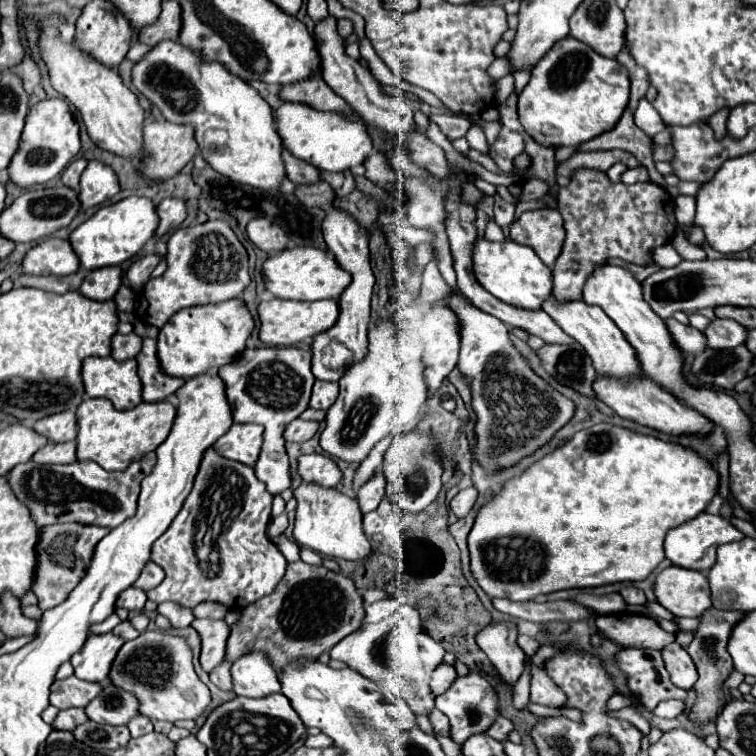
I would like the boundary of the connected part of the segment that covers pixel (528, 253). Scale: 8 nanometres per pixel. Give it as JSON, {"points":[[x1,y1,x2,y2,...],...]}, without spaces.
{"points":[[478,239,474,245,474,273,488,293,514,307,532,311,542,309,542,303,552,293,552,269,546,267,530,247,514,245,512,241,490,243,486,239]]}

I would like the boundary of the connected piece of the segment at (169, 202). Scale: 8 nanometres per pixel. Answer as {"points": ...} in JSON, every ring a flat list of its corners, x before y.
{"points":[[164,199,158,203,158,215,160,215,160,227,156,231,156,237,162,237,170,229,176,229,186,219,186,201,184,199]]}

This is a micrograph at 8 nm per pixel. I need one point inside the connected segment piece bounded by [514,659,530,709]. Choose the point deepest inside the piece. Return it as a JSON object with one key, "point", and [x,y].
{"point":[521,688]}

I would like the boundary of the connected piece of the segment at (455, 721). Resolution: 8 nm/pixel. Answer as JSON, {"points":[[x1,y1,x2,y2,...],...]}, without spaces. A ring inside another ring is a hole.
{"points":[[468,673,466,677,456,677,454,685,436,699,436,707,450,719,450,739,462,745,470,735,486,733,488,727,498,717,498,699,490,683,478,673]]}

